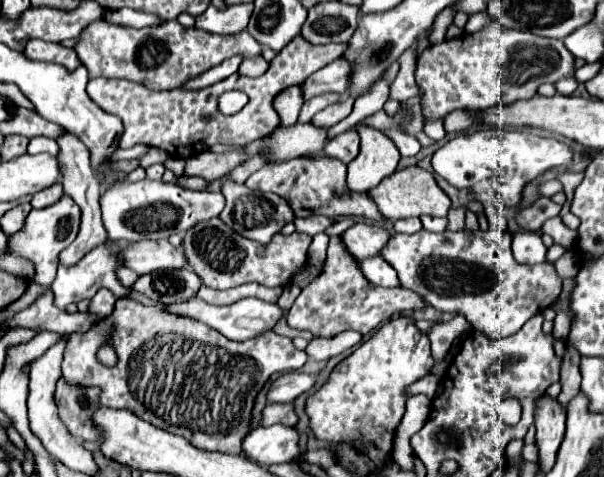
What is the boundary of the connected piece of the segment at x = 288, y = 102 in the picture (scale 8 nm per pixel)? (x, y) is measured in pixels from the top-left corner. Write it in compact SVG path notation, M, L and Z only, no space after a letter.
M285 88L277 98L275 98L275 110L281 118L281 124L283 126L289 126L289 124L295 124L297 122L297 116L301 112L301 106L303 106L303 92L301 88Z

